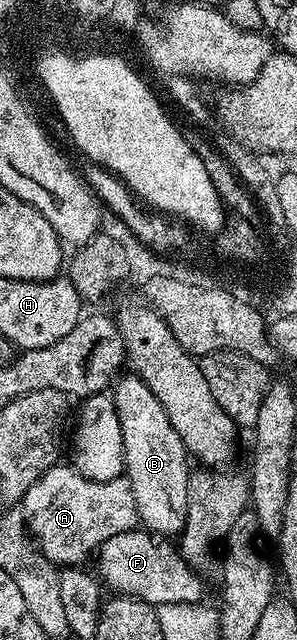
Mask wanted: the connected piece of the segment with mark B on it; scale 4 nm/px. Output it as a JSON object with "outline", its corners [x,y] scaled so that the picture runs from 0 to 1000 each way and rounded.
{"outline":[[[451,584],[404,586],[380,600],[380,623],[394,653],[401,655],[401,680],[414,683],[414,728],[421,747],[448,766],[448,784],[461,791],[468,819],[492,830],[539,841],[589,841],[613,833],[630,808],[630,773],[636,772],[636,708],[630,698],[609,691],[596,672],[569,659],[569,647],[529,628],[515,609],[471,588]]]}

